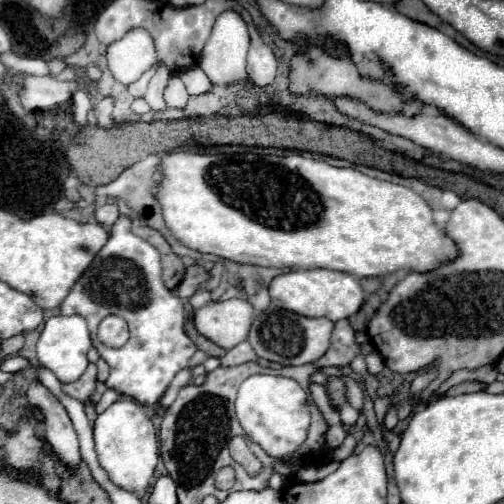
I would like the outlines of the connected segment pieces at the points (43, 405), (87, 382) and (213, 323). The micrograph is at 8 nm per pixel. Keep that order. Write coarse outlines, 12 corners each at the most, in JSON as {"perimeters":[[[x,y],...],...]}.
{"perimeters":[[[39,380],[27,388],[45,416],[45,436],[67,466],[81,460],[65,406]],[[89,364],[85,374],[63,386],[69,398],[87,404],[97,386],[97,366]],[[209,302],[195,310],[201,336],[225,350],[247,340],[253,306]]]}

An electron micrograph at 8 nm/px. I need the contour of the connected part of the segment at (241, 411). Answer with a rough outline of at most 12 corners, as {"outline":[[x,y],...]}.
{"outline":[[249,376],[235,410],[271,456],[293,454],[311,422],[293,378]]}

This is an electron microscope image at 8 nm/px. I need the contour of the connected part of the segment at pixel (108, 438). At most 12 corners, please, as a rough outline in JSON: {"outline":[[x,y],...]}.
{"outline":[[117,400],[95,420],[109,480],[139,498],[159,462],[151,418]]}

